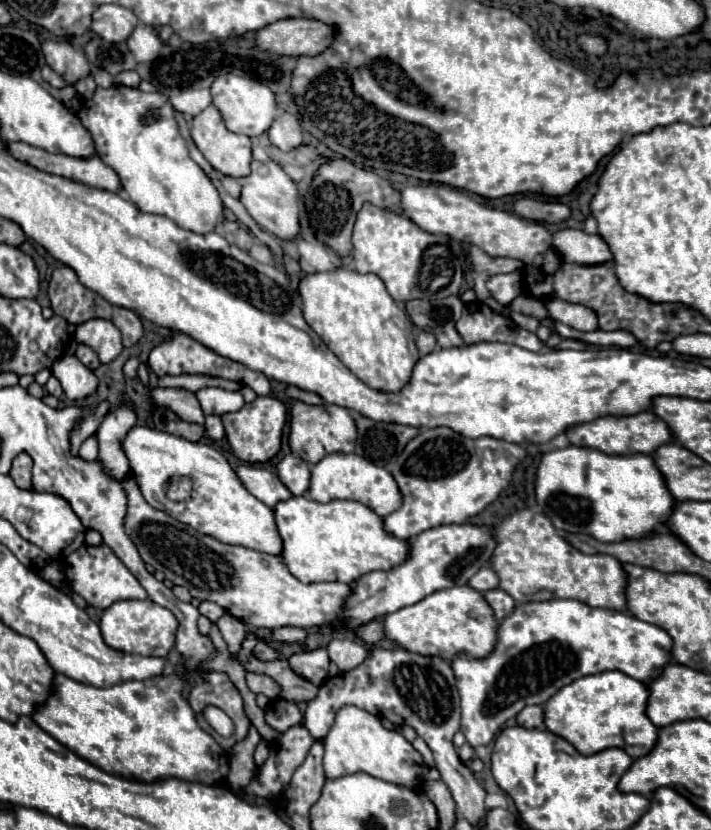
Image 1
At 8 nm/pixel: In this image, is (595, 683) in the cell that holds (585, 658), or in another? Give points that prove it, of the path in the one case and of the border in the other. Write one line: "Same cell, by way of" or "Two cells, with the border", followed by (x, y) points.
Two cells, with the border (557, 694), (558, 690), (568, 686), (574, 680), (579, 680), (590, 674), (598, 674), (598, 672), (619, 670), (635, 679)

